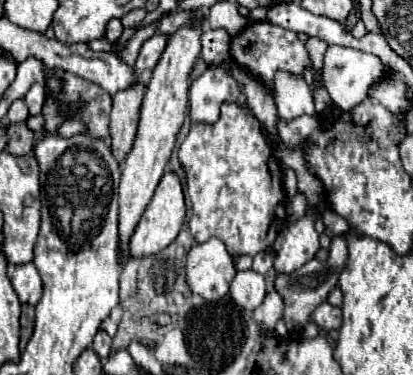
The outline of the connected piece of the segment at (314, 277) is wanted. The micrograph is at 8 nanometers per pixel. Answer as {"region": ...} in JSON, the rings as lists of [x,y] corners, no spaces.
{"region":[[[336,236],[332,240],[330,258],[326,262],[320,262],[320,260],[314,258],[314,260],[306,262],[302,268],[298,268],[296,272],[292,272],[292,274],[276,272],[274,290],[278,290],[278,294],[282,294],[282,300],[286,302],[282,320],[286,322],[288,330],[292,330],[292,332],[300,330],[308,322],[308,318],[314,312],[314,308],[320,306],[322,302],[326,302],[328,292],[338,284],[338,276],[344,270],[344,264],[346,264],[346,240],[342,236]]]}

